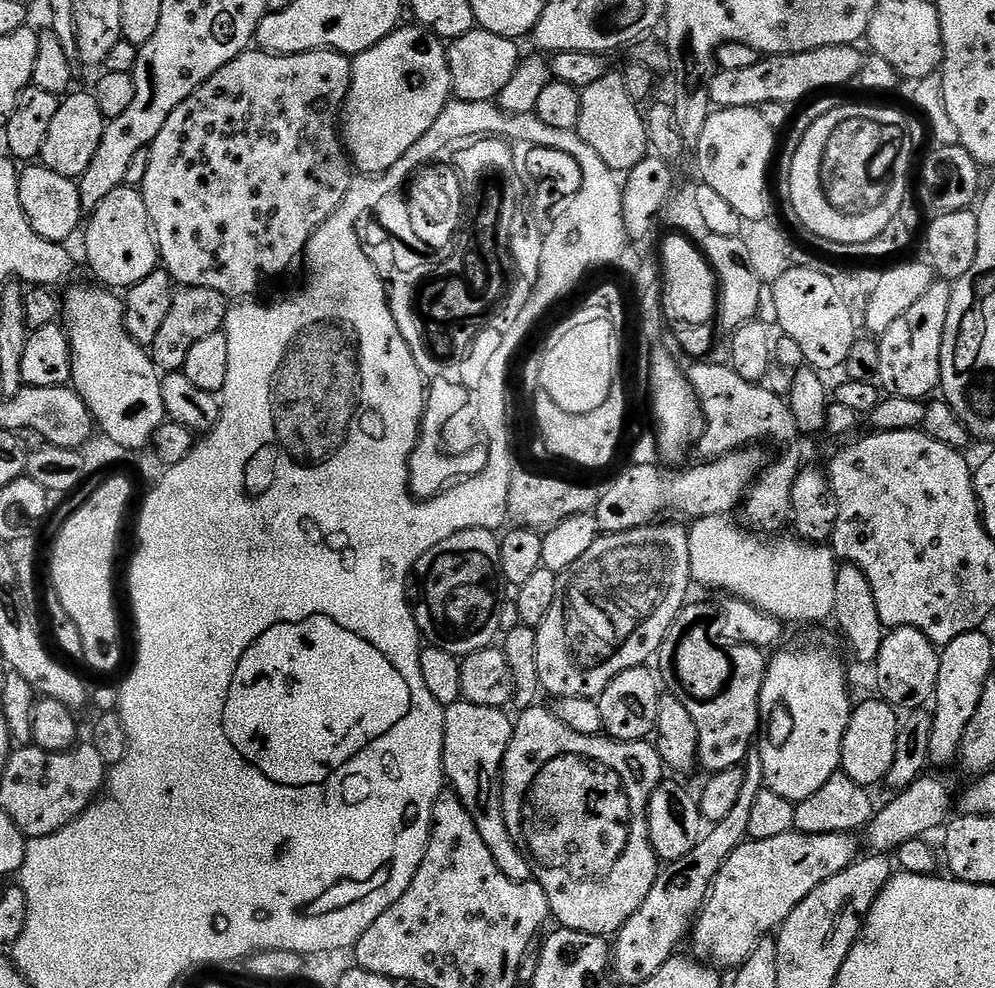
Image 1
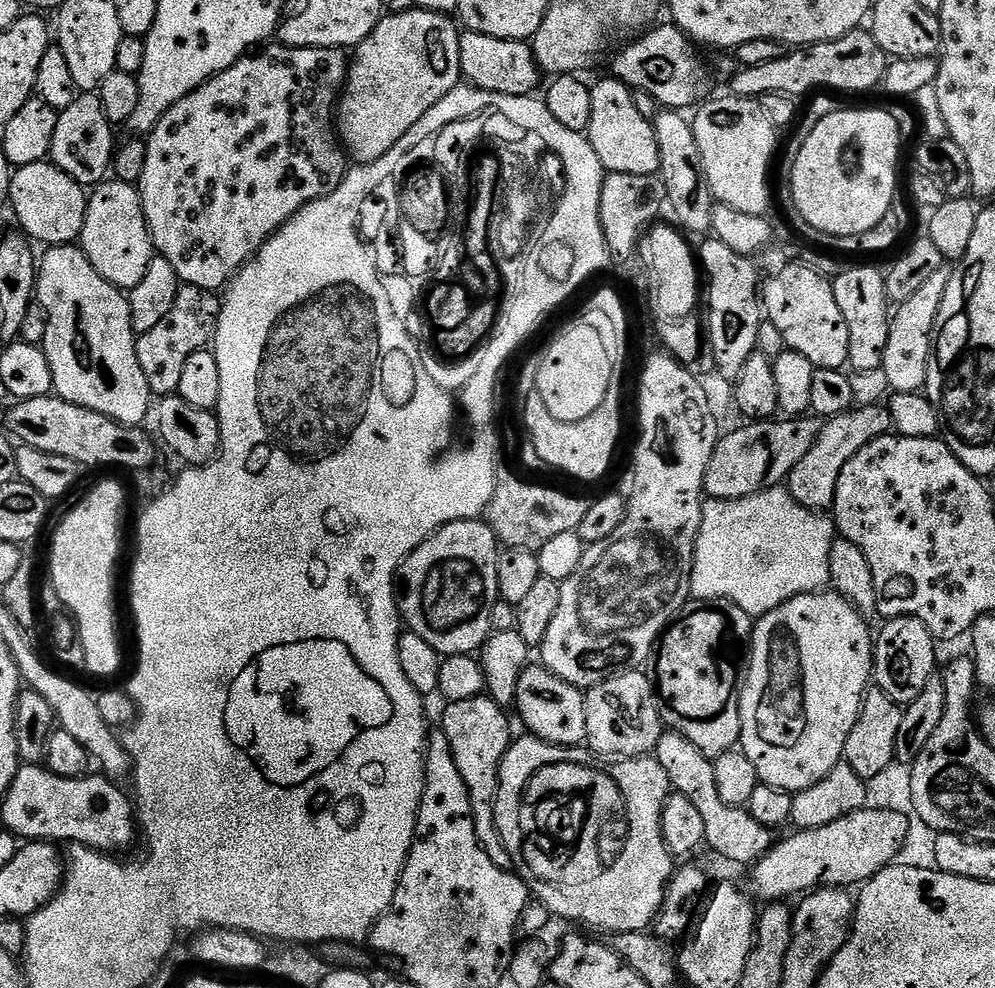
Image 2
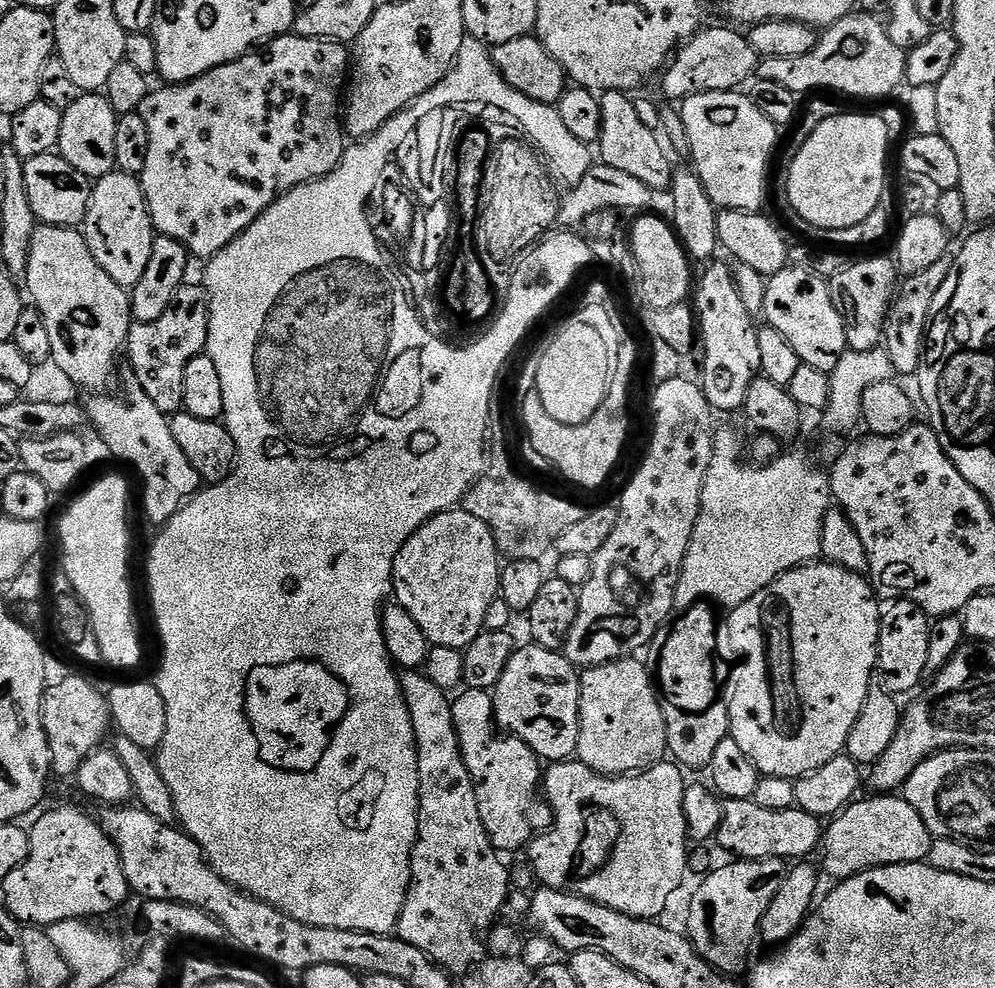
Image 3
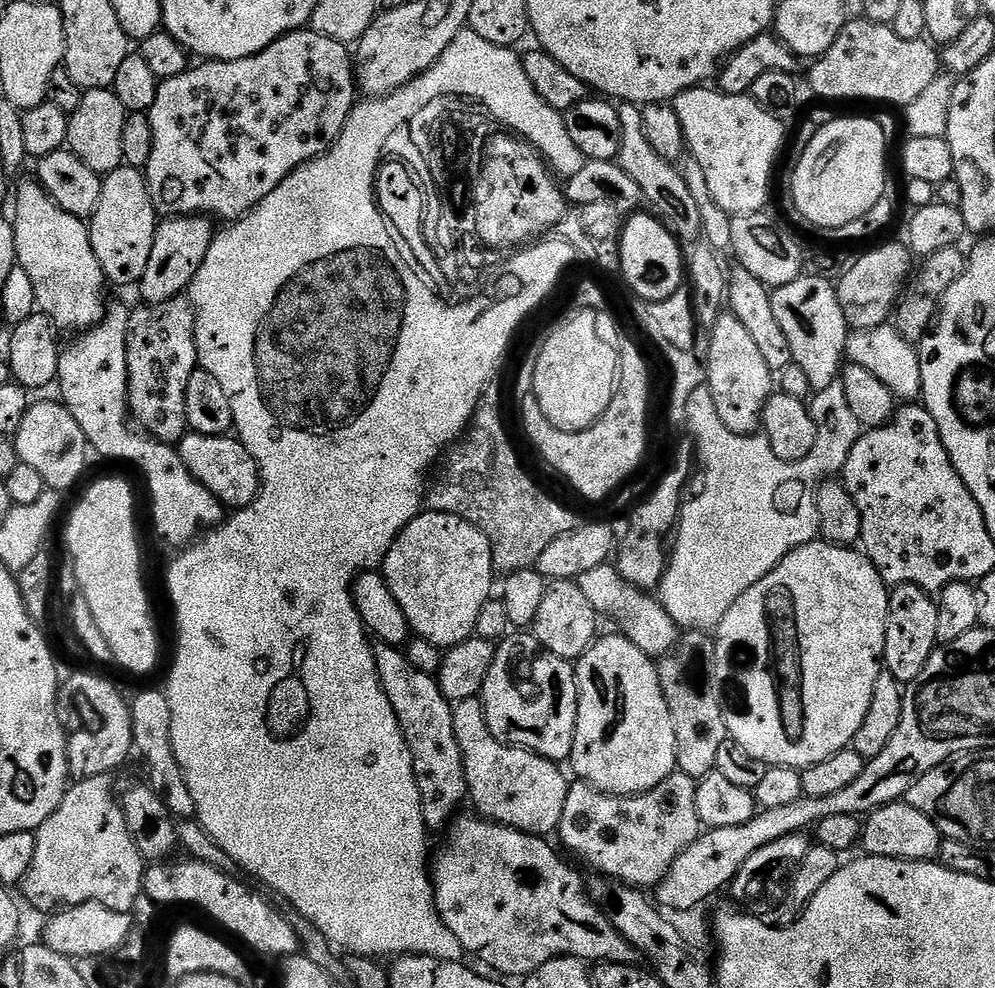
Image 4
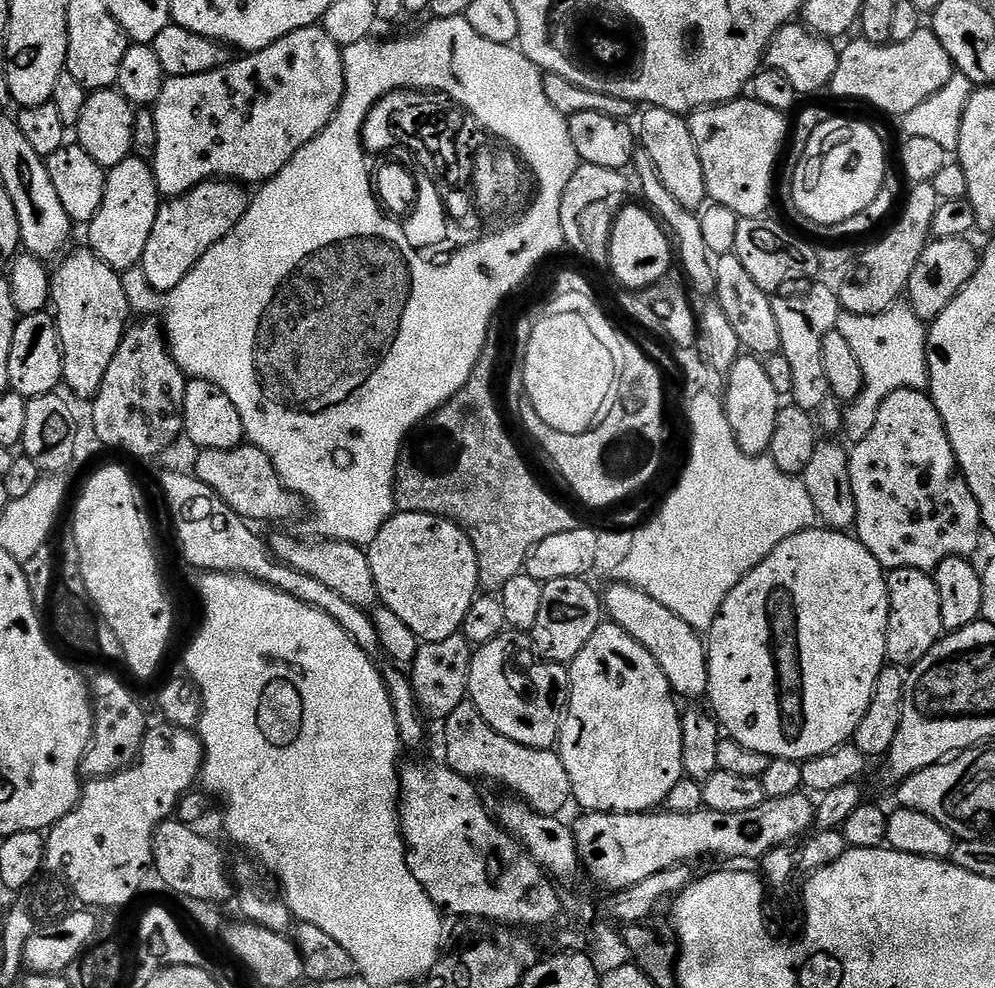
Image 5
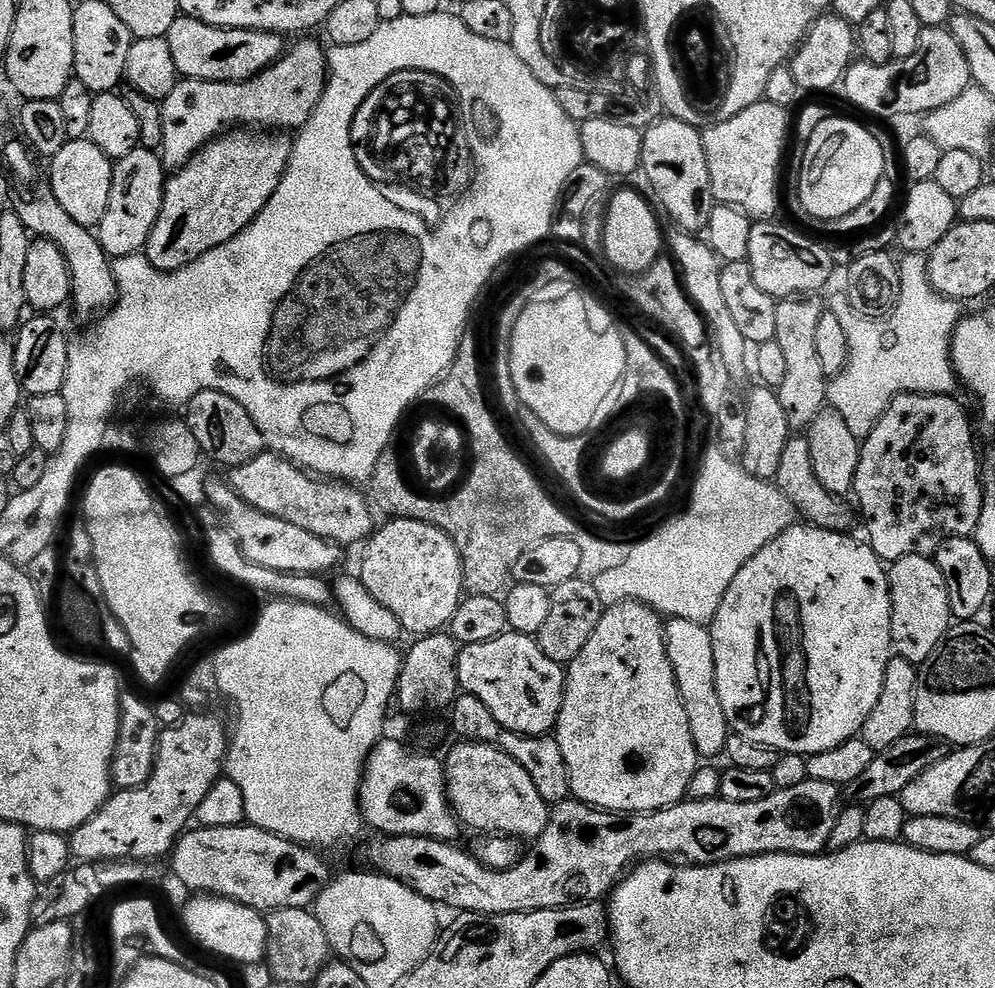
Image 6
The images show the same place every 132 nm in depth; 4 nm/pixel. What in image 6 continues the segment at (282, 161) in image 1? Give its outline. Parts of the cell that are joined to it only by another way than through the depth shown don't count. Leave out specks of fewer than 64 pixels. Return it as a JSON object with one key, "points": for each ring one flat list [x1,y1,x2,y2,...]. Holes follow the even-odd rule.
{"points":[[300,38,296,45,289,47,285,51,284,55,280,59,273,62,266,70,259,72,254,78,249,80,235,80,234,82,206,82,205,80,185,80,181,79,174,86,174,90,170,90,170,94,160,104,162,110,162,159,164,161,164,167,168,170,175,170,186,166,186,162,190,162,190,158,198,150,202,150,209,144,211,140,216,139,218,136,223,136,226,132,233,130,288,130,284,128,293,128,293,130,299,130,303,128,308,119,316,113,316,107,318,102,322,98,324,93,324,87,328,81,328,57,325,49,320,49,320,44,316,40,308,40,312,38]]}

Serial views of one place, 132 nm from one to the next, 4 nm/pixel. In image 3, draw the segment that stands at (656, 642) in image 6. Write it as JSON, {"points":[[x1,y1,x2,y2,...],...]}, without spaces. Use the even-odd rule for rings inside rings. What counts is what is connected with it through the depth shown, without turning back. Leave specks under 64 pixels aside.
{"points":[[629,658,626,660,615,660,609,664,599,664,593,668,583,669,579,673,580,677,580,733,578,734,578,746,576,756,581,764,590,766,592,772,598,772,601,776,622,776,625,774,635,774,643,772,644,769,652,767,653,764,663,761,668,752,668,735,666,734,666,722,660,709,660,699,656,696,656,689,652,687,652,677,649,669,643,663,639,664,639,659]]}

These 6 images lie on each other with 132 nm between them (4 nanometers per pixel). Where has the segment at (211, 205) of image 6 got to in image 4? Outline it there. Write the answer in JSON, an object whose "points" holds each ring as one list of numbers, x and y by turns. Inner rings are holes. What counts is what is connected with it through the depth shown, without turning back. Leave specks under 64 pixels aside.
{"points":[[201,214,199,216,173,216,164,218,156,225,154,250,150,250,150,262,146,262,146,274,140,279,138,291,145,296,148,304,166,302,170,298,187,293,198,266,206,258,214,235,213,221]]}

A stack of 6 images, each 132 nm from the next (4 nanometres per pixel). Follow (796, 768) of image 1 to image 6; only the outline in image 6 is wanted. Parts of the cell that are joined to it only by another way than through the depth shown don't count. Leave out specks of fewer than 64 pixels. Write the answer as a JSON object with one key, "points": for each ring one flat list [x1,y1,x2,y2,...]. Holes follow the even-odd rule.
{"points":[[804,522,793,523,778,538,774,538,742,570,738,570,738,578,730,582,730,590,726,590,726,598,722,598,722,606,718,606,718,614,710,625,714,642,714,670,718,698,722,698,722,710,726,710,728,727,742,738,750,738,750,742,773,748,778,754,809,757,822,754,822,750,834,750,834,746,842,746,842,742,859,737,866,718,870,718,870,710,878,706,878,697,882,695,882,682,886,678,886,666,892,659,892,599,888,585,888,568,885,561,876,555,872,545,863,539,855,540,852,534,831,532,825,528,809,526]]}

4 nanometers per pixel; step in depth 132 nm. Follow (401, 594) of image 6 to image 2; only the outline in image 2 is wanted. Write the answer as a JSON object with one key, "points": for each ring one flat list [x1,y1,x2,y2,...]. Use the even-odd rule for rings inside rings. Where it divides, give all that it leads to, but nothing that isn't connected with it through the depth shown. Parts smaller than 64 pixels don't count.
{"points":[[483,519,459,520,458,522,450,522,446,526,442,526,426,542,422,542,422,546,418,546,418,550,411,552,407,560,404,561,402,565,402,599,399,601,403,623,411,631,416,632,422,638,426,638,426,642,430,642,430,646,434,646,434,650,438,650,441,657,467,656,479,653,485,642,488,641,488,637,492,635,491,615,494,604,501,599,500,591,498,590,498,558,501,551,501,545,496,539,496,532]]}

